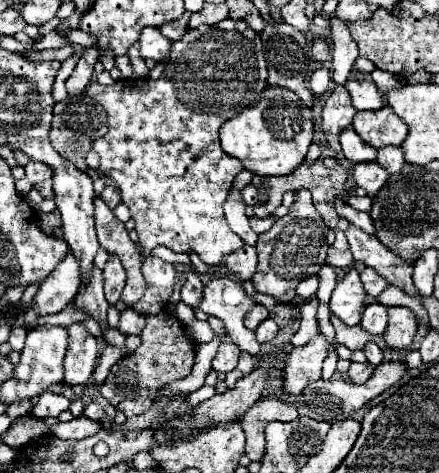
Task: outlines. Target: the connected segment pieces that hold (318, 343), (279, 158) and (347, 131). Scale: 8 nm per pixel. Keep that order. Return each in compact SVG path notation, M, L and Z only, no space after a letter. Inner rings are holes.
M325 335L313 337L303 347L293 347L285 355L285 391L287 393L301 393L311 381L321 379L321 363L329 353L331 341Z
M267 87L261 93L261 99L227 121L219 135L223 151L237 157L247 171L261 177L289 175L295 167L299 167L299 163L303 163L313 141L313 115L293 91Z
M345 127L339 135L339 141L341 141L341 149L343 149L343 155L347 161L351 161L351 163L375 161L377 149L363 143L363 139L359 139L359 135L355 135L353 127Z

